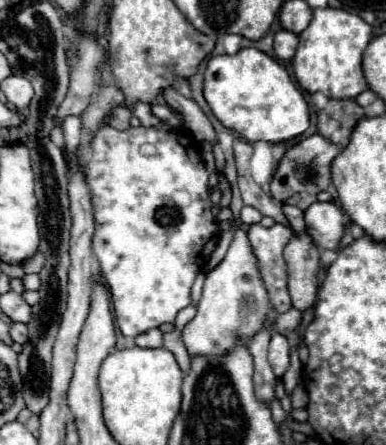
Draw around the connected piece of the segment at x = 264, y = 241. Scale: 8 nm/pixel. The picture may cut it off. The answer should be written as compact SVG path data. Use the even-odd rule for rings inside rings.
M274 223L270 229L262 225L250 225L248 229L250 247L254 251L254 257L258 259L260 275L266 283L268 299L276 313L286 313L292 307L286 287L288 285L286 261L282 257L282 251L292 237L294 231L280 223Z

